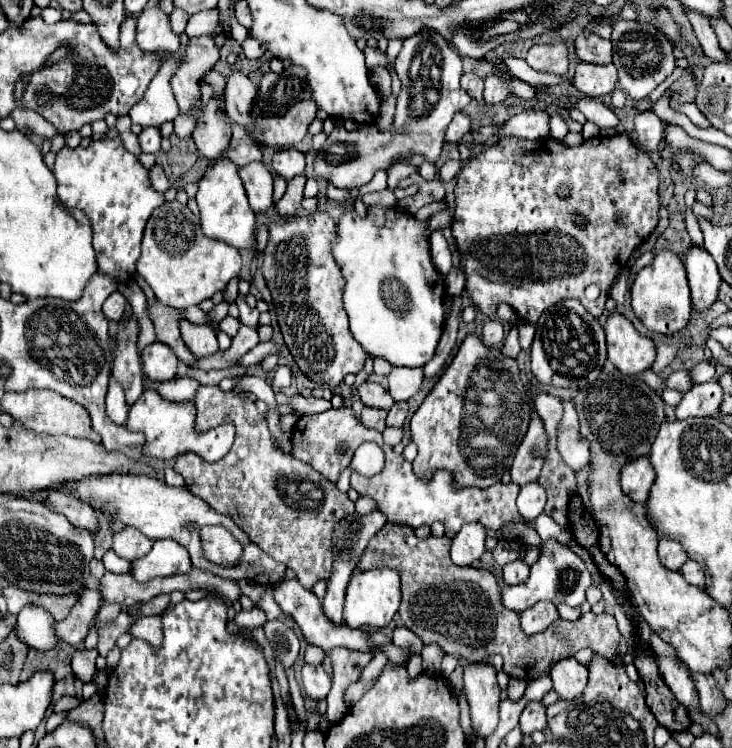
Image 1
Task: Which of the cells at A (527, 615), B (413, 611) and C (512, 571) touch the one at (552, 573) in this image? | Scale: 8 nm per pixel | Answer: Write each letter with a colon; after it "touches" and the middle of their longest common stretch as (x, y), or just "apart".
A: touches (538, 602)
B: touches (504, 606)
C: touches (525, 581)

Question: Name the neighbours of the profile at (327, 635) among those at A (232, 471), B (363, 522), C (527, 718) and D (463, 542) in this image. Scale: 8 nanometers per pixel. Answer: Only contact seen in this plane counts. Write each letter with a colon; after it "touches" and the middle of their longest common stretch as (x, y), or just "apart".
A: touches (302, 584)
B: touches (328, 616)
C: apart
D: apart

